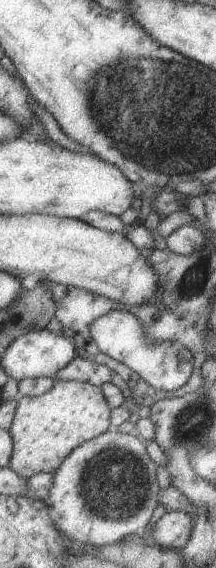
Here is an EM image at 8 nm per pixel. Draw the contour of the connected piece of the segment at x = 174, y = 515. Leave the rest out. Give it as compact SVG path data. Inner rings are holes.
M166 512L158 520L154 534L150 537L153 541L161 543L166 549L179 549L182 551L192 537L195 528L195 516L188 512Z

